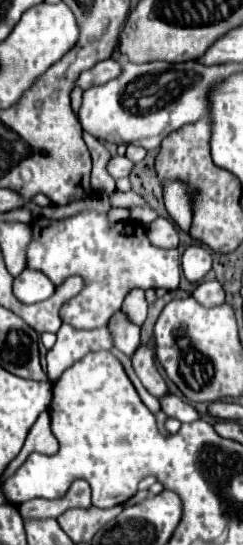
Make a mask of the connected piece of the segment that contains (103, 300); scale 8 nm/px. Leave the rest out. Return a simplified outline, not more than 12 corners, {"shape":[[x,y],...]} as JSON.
{"shape":[[85,211],[33,221],[27,267],[85,281],[63,313],[107,325],[133,289],[179,287],[177,249]]}

